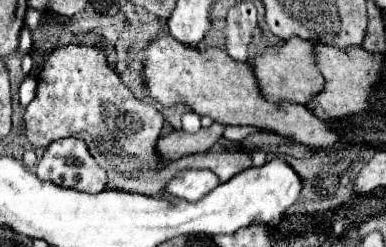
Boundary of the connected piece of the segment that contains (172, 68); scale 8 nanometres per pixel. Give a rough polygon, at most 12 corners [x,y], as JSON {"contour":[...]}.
{"contour":[[168,33],[142,49],[144,95],[216,123],[328,149],[304,105],[266,101],[248,63]]}

